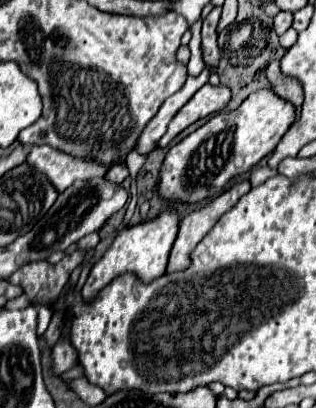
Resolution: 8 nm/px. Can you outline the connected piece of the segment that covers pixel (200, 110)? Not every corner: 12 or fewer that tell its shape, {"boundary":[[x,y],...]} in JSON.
{"boundary":[[205,84],[171,120],[159,140],[165,148],[181,130],[231,100],[227,86]]}

